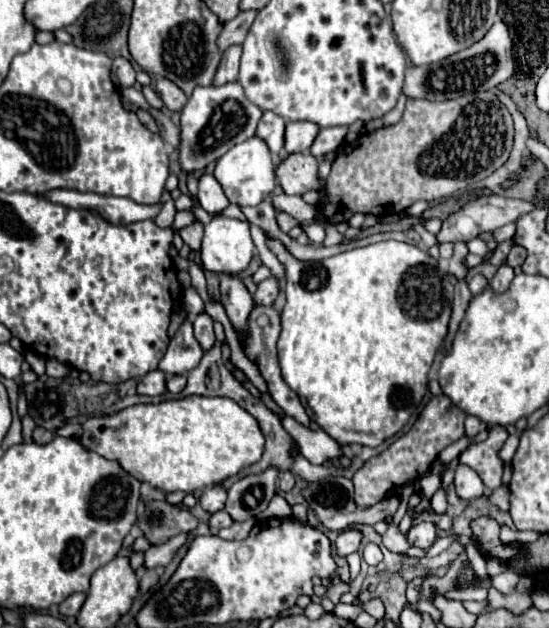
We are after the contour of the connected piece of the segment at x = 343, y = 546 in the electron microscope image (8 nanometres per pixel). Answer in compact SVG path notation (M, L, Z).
M349 529L349 531L339 533L339 537L335 541L337 555L339 557L347 557L349 553L355 553L357 547L359 547L359 541L361 541L361 533L355 531L355 529Z

